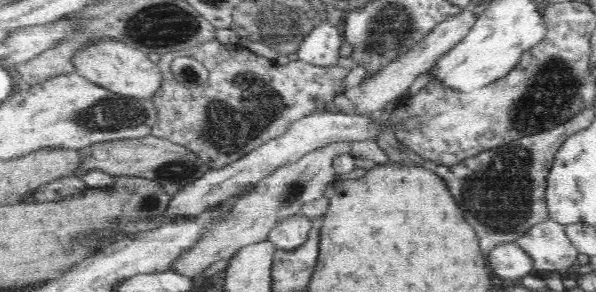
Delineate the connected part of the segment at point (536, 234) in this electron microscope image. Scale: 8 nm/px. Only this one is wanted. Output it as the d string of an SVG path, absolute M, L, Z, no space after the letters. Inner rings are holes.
M549 218L545 222L534 224L516 243L533 259L533 274L539 276L541 272L558 272L575 265L580 253L568 239L564 225Z

